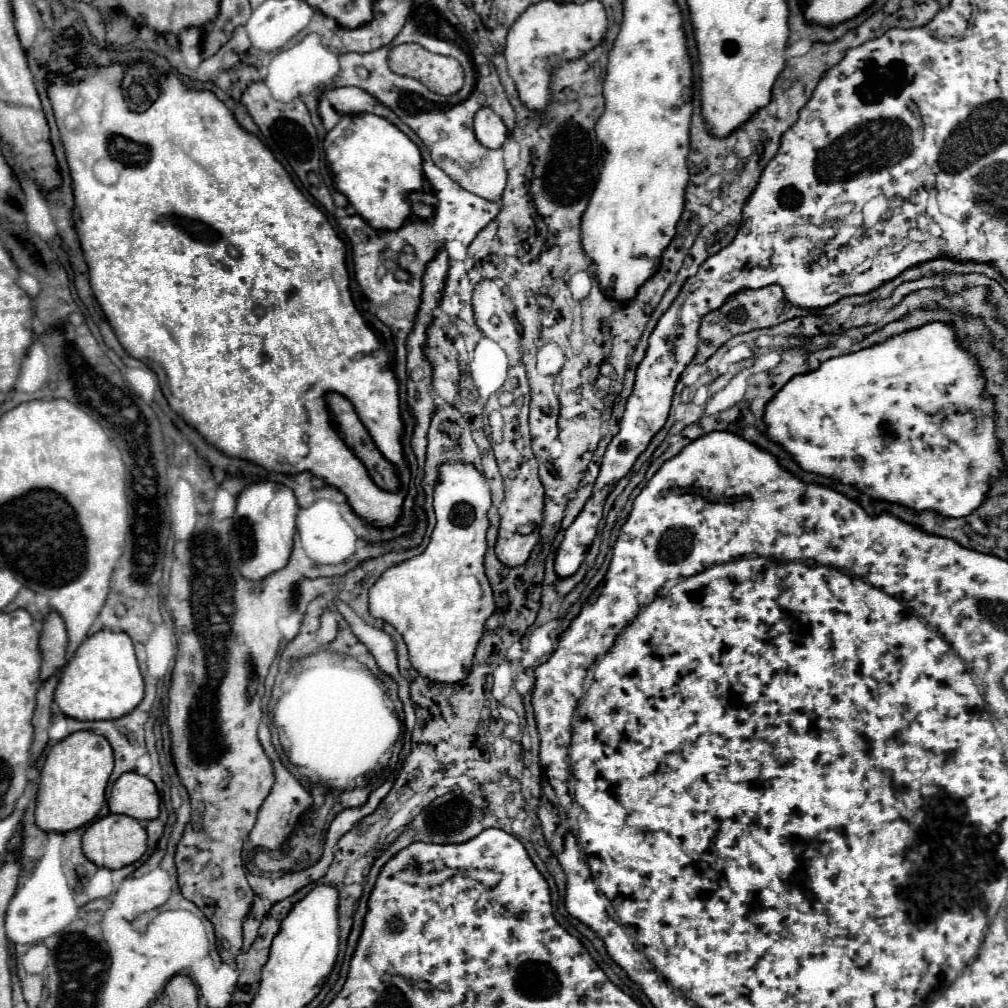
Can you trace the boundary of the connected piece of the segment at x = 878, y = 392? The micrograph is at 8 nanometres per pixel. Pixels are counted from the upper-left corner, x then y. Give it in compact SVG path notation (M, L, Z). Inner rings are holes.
M938 322L926 324L918 330L910 330L906 334L894 336L880 346L872 346L872 348L860 350L856 354L830 358L830 360L826 360L826 364L822 364L822 368L818 368L806 376L794 376L794 380L790 380L790 384L786 384L786 388L782 388L782 392L778 392L778 396L774 396L774 400L770 400L770 404L766 406L766 424L768 424L766 432L768 432L768 436L774 442L782 444L794 456L794 460L802 466L802 470L830 476L840 482L856 484L860 490L864 490L872 498L900 502L900 504L910 506L918 512L920 510L936 510L936 512L942 512L942 516L970 514L972 510L976 510L980 506L982 498L988 492L988 476L1000 474L1002 464L1000 464L1000 456L998 456L998 444L994 440L996 438L994 404L992 404L992 400L982 396L984 376L982 376L976 360L968 352L962 352L962 348L958 348L958 344L954 344L954 332L950 332L950 328L952 326L938 324Z

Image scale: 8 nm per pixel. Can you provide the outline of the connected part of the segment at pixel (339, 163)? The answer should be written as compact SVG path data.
M374 114L342 116L326 134L326 160L334 172L336 188L350 200L356 212L378 230L398 230L412 216L412 192L426 192L422 156L416 144L386 118Z

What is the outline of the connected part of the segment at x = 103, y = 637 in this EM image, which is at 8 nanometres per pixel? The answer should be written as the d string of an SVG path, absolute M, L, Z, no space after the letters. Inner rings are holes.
M100 630L88 636L76 656L64 666L54 692L54 702L62 714L76 720L112 720L132 712L144 698L144 682L134 656L132 640L126 632Z

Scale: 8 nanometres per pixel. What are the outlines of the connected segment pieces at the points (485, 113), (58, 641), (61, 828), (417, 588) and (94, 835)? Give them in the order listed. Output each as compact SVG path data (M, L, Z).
M482 108L476 112L474 132L476 132L476 138L486 148L502 148L504 140L508 138L508 130L506 130L504 122L490 108Z
M52 610L44 618L42 636L40 636L40 654L42 654L40 678L42 680L52 676L56 668L62 668L66 664L66 658L64 658L66 644L68 644L68 636L66 636L64 620L58 612Z
M80 730L54 744L44 760L36 796L36 824L46 832L68 832L90 824L106 802L106 784L114 768L110 742L94 732Z
M442 464L434 494L436 528L424 554L386 570L370 590L370 614L402 634L410 664L438 684L458 684L472 668L484 622L496 604L484 572L490 488L472 464Z
M108 814L100 820L94 820L86 828L86 832L82 836L82 852L96 866L104 866L110 870L124 868L124 866L136 862L138 858L142 858L142 854L146 852L146 830L140 826L138 820L134 820L130 816Z

